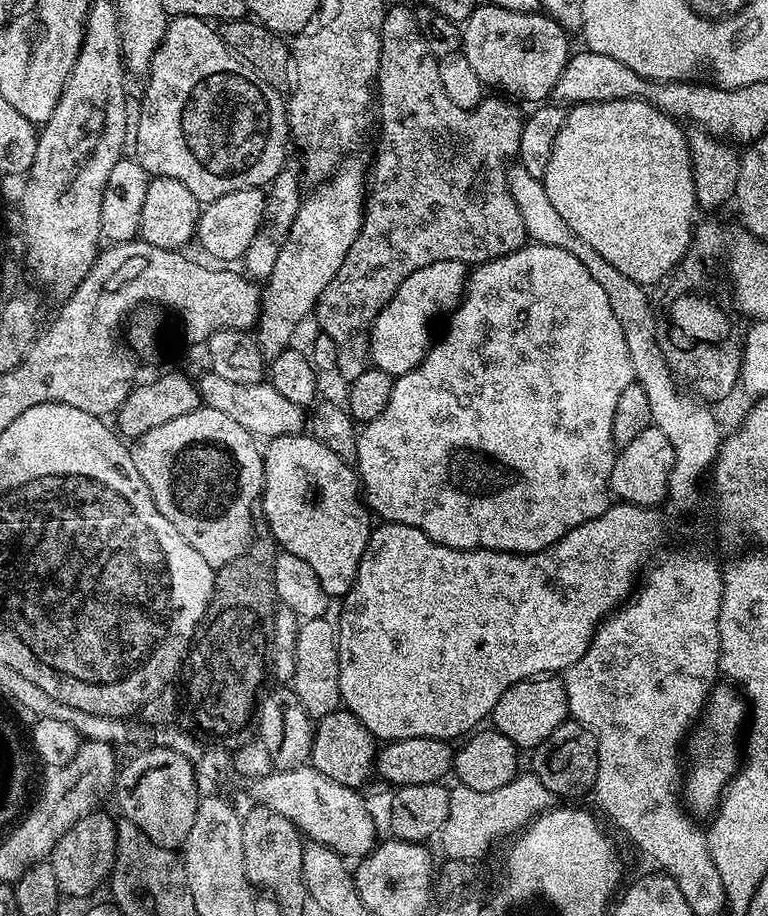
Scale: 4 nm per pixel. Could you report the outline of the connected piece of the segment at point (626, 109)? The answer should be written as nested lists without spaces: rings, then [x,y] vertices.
[[[647,99],[594,102],[569,107],[564,117],[562,130],[558,130],[558,138],[554,142],[554,154],[550,158],[550,166],[546,166],[543,182],[546,186],[546,195],[550,197],[554,210],[558,210],[558,214],[562,214],[562,218],[570,226],[570,230],[574,230],[574,234],[578,234],[578,238],[583,238],[587,244],[594,246],[594,250],[598,250],[598,254],[602,254],[602,258],[606,258],[606,262],[610,262],[610,266],[622,270],[622,274],[626,274],[626,278],[645,286],[651,286],[651,284],[658,283],[664,275],[665,279],[686,254],[688,243],[692,240],[694,221],[698,216],[692,159],[688,153],[688,138],[685,129],[677,121],[667,116],[662,110],[658,110],[655,104]]]

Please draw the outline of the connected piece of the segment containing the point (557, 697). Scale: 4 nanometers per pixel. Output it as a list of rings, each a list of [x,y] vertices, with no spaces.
[[[537,678],[535,680],[523,680],[498,698],[490,717],[490,724],[495,731],[502,733],[510,742],[514,742],[517,749],[535,750],[539,744],[564,721],[569,719],[568,699],[564,689],[564,681],[560,678]]]

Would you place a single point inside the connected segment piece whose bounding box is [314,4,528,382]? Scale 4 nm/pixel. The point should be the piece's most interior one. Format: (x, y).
(439, 190)

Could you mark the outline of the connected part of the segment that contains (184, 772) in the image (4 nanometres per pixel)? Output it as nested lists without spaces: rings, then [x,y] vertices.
[[[169,748],[149,749],[119,769],[114,798],[127,823],[145,832],[156,844],[176,850],[183,845],[186,834],[190,834],[190,826],[194,826],[202,789],[196,782],[196,769],[182,754],[174,754]]]

